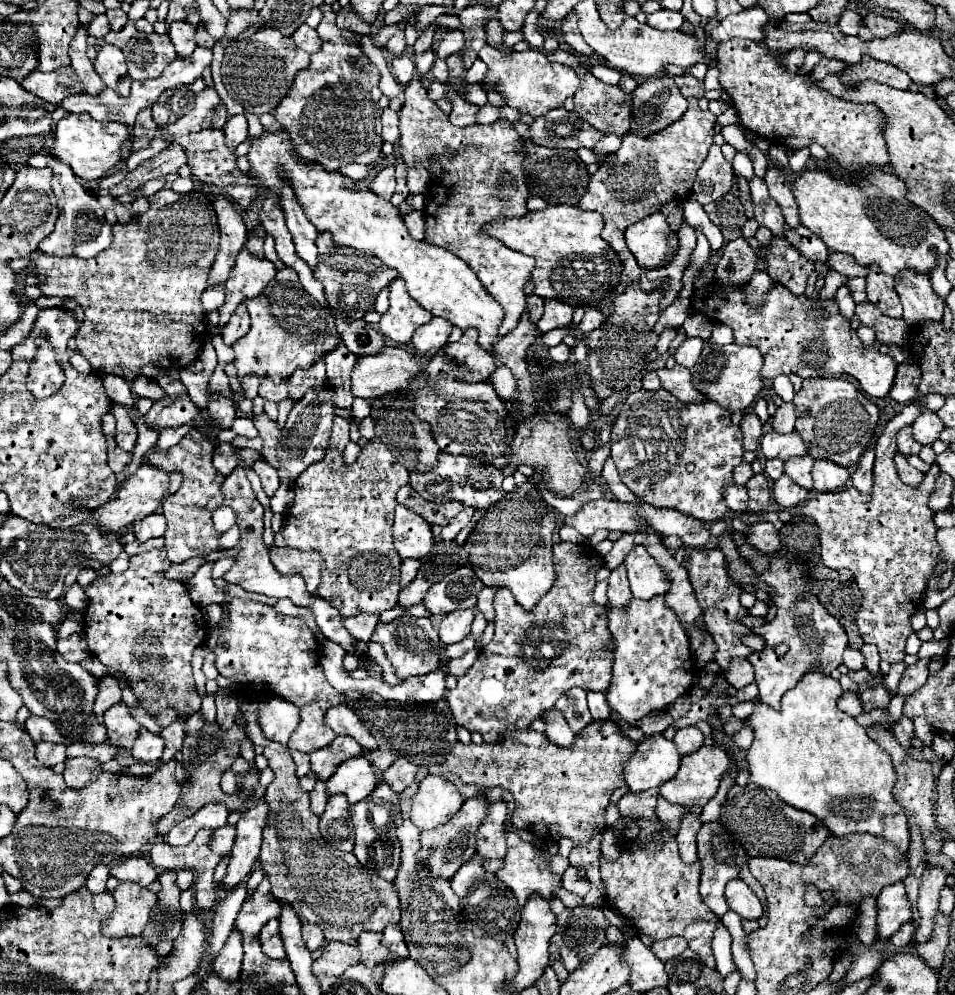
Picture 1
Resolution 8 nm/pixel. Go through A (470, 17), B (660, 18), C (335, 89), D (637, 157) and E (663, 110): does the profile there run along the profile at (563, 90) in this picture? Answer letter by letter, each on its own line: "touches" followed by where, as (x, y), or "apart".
A: touches (480, 50)
B: apart
C: apart
D: apart
E: apart

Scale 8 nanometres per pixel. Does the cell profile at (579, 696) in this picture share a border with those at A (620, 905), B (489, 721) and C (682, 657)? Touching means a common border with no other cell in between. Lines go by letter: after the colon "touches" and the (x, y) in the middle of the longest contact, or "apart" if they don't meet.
A: apart
B: touches (567, 691)
C: apart

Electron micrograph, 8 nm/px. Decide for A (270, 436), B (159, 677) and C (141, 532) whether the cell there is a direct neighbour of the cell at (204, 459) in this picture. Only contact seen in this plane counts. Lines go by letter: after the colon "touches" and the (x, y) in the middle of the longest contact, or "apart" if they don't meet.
A: apart
B: touches (166, 555)
C: touches (165, 522)

